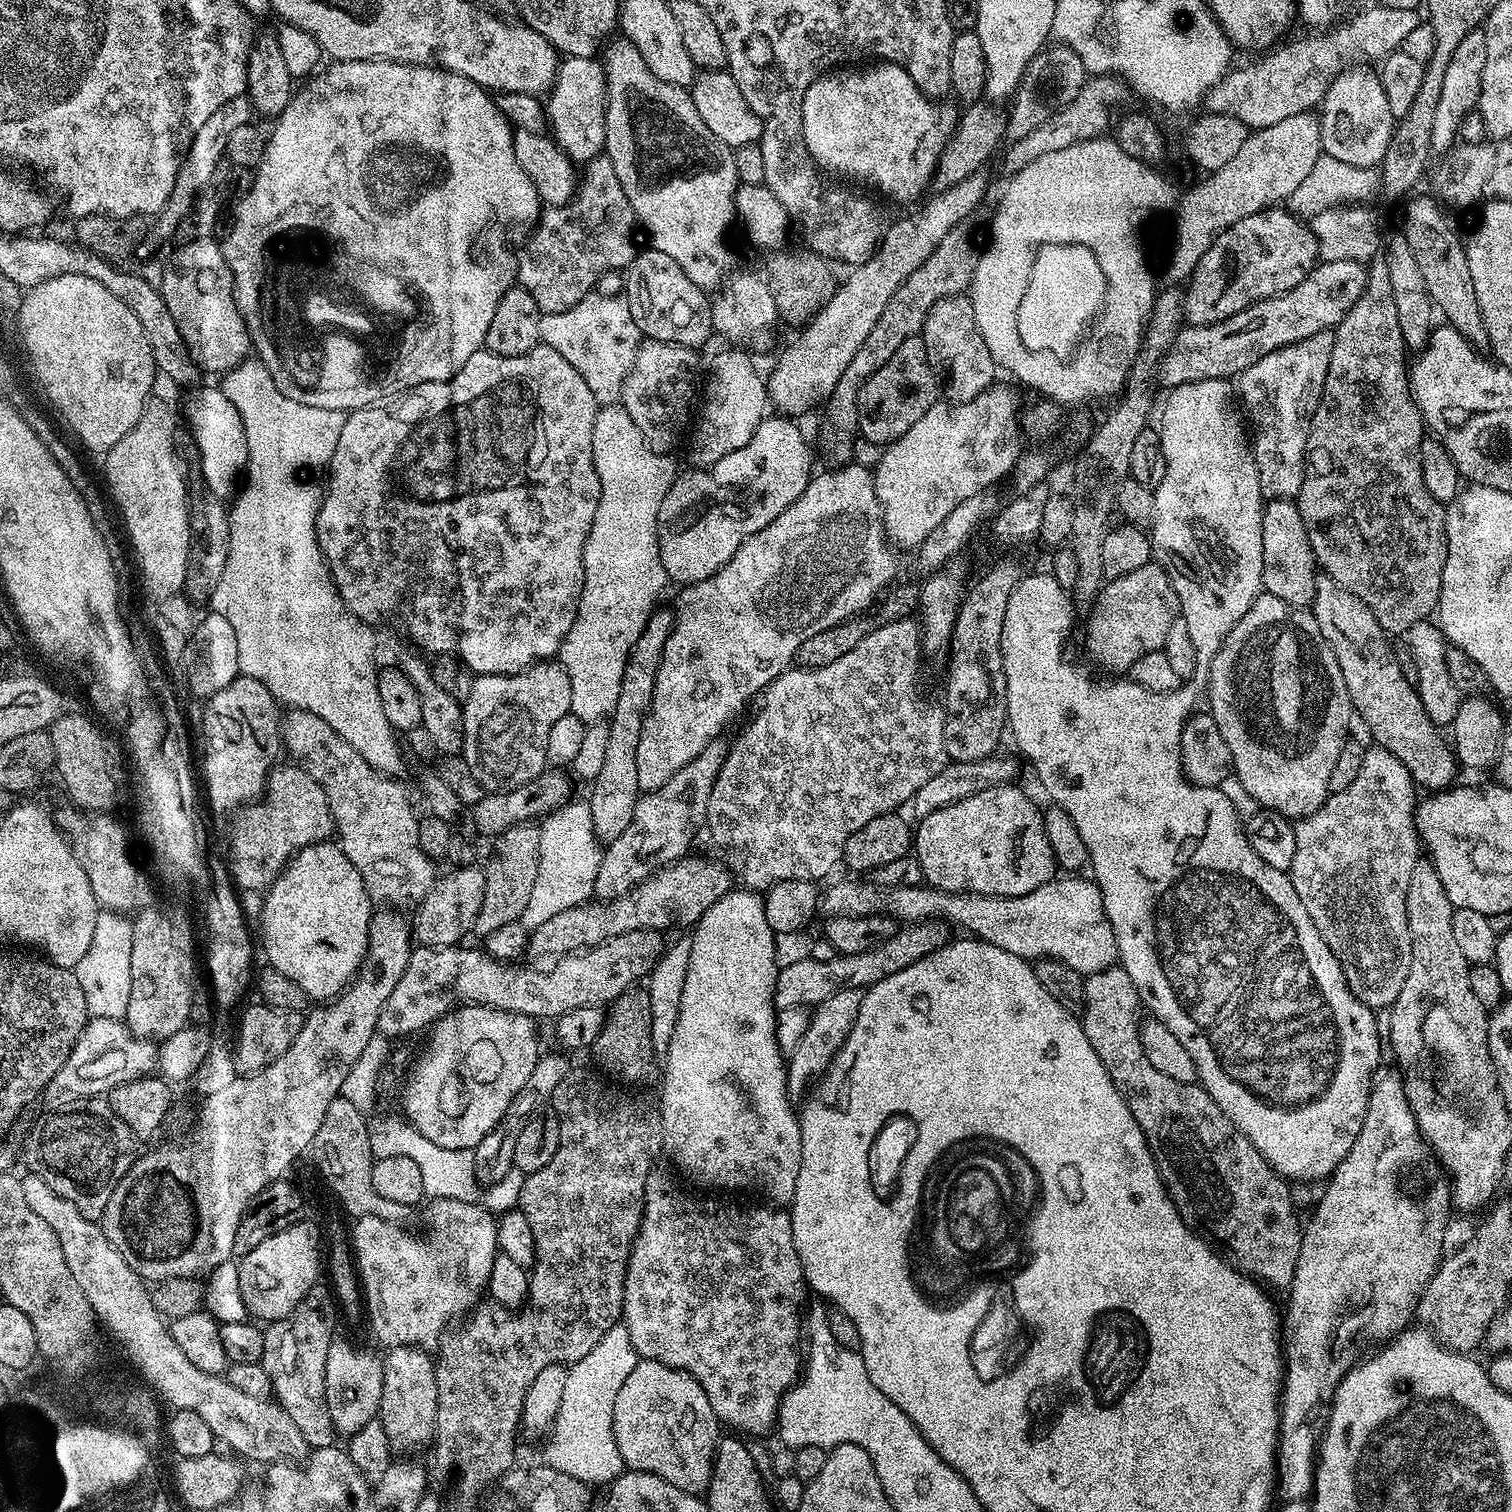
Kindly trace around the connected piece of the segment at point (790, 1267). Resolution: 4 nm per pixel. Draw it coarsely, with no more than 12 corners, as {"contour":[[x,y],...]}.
{"contour":[[653,1170],[624,1275],[637,1357],[721,1425],[802,1375],[791,1215]]}

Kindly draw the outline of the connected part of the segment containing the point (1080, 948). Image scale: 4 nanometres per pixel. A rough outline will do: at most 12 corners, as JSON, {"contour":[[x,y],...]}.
{"contour":[[840,880],[829,916],[942,920],[1086,977],[1117,963],[1095,880],[1021,896]]}

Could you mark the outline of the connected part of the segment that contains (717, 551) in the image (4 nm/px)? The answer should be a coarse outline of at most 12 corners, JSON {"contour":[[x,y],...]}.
{"contour":[[788,418],[677,475],[658,510],[669,581],[710,578],[806,490]]}

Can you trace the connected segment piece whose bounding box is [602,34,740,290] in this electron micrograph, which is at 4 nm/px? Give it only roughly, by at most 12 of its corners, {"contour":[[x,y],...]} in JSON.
{"contour":[[624,35],[602,48],[604,152],[647,243],[733,271],[734,151]]}

